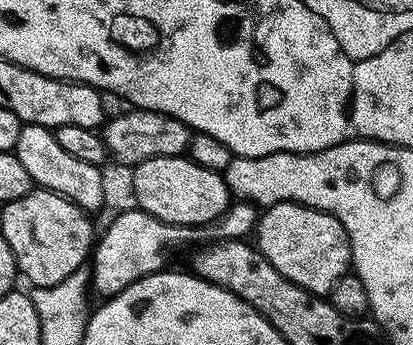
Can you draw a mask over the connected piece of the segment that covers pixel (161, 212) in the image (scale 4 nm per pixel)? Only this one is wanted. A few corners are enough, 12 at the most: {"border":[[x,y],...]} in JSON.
{"border":[[191,157],[135,167],[135,205],[211,227],[233,205],[224,174]]}

